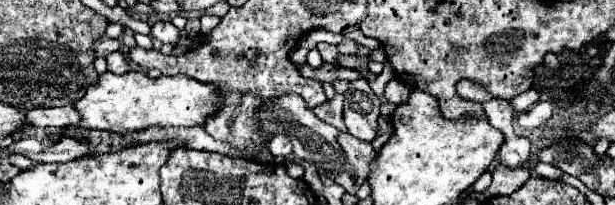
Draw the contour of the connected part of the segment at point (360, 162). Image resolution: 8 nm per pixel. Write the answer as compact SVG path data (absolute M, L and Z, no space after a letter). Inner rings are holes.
M338 134L338 144L342 146L342 150L348 156L348 162L356 168L356 184L360 186L362 182L366 182L366 176L370 176L370 162L376 156L376 150L372 148L370 142L358 140L350 134Z

